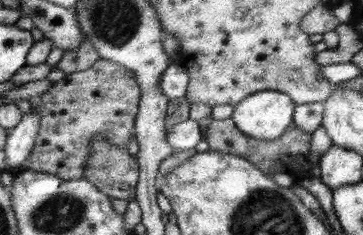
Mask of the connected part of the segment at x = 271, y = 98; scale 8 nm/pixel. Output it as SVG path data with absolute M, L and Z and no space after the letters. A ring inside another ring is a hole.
M276 90L254 93L239 102L232 119L244 134L264 141L280 139L293 124L297 103Z

